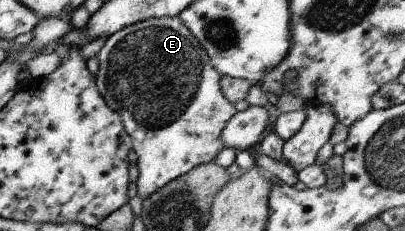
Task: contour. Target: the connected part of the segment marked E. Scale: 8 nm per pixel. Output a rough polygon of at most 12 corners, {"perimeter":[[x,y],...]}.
{"perimeter":[[179,16],[108,37],[96,84],[143,201],[237,113]]}

